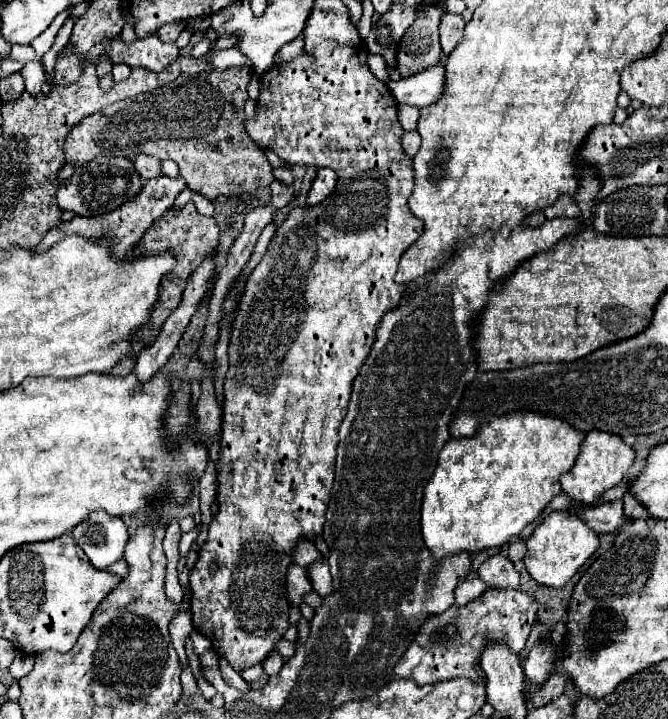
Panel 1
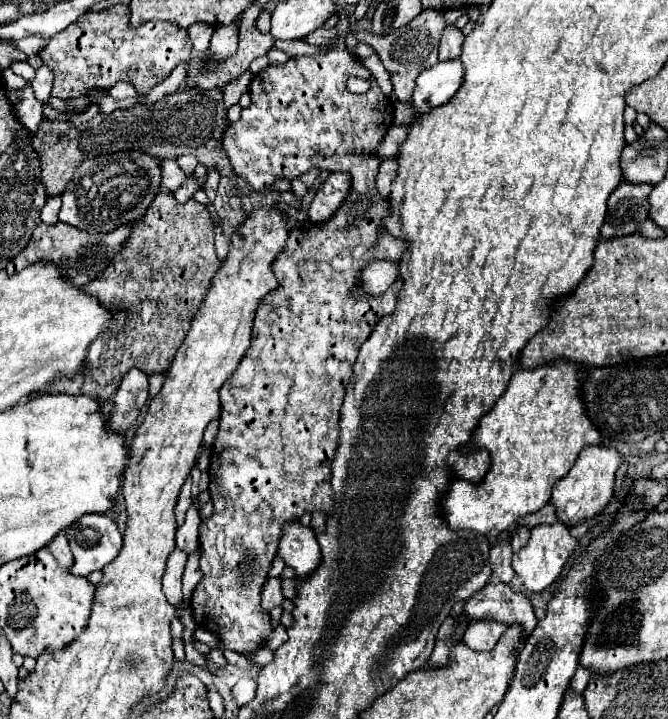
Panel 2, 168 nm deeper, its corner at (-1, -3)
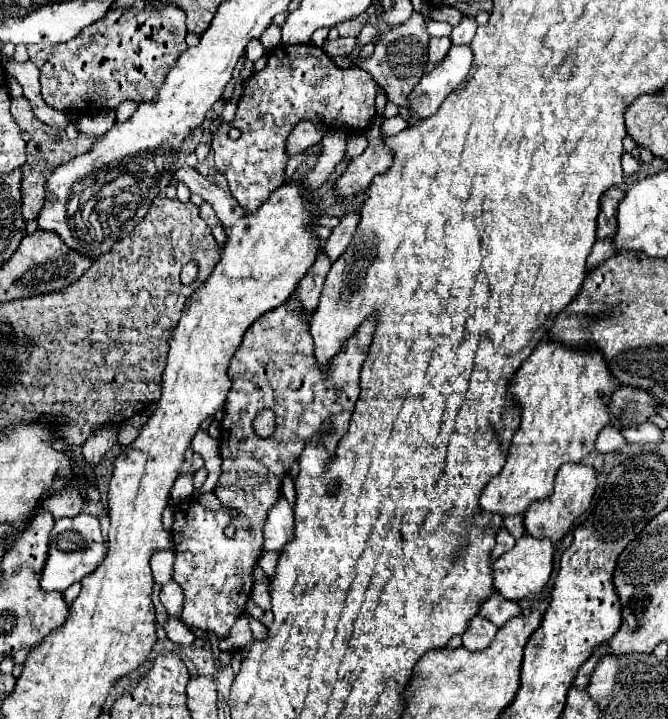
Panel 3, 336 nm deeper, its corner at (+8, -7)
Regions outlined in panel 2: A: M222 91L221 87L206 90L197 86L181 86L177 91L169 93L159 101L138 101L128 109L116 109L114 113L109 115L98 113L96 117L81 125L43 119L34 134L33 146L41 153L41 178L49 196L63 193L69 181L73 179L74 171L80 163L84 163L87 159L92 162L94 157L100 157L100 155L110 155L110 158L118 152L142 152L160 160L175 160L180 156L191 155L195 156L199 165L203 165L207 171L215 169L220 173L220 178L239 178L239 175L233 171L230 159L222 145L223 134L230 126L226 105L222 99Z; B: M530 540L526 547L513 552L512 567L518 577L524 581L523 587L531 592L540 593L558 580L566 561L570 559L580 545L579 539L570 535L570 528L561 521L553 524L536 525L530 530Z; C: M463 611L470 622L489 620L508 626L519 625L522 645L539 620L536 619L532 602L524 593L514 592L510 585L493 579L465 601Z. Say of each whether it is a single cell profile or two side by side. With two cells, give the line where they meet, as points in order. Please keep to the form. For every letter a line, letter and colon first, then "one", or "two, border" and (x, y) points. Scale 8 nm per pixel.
A: one
B: one
C: one

